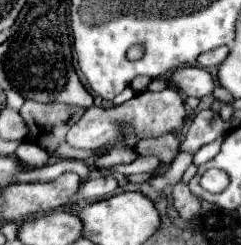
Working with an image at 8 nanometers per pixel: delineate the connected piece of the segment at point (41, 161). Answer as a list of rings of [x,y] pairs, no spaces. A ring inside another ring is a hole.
[[[22,143],[18,149],[16,149],[16,159],[28,167],[28,169],[40,169],[40,167],[46,167],[48,161],[50,161],[50,155],[40,149],[40,147],[34,147],[32,143]]]

